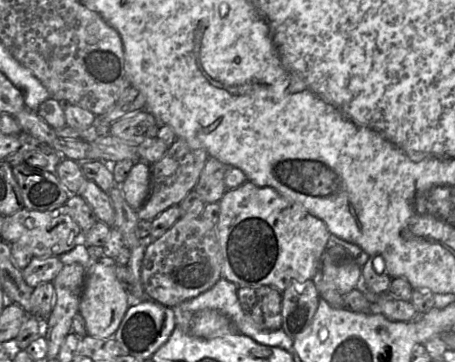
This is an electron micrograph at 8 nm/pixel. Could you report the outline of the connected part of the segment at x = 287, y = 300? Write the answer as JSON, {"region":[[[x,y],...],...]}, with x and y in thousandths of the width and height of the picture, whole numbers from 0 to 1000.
{"region":[[[688,773],[644,782],[620,807],[620,909],[642,936],[673,917],[697,859],[703,815]]]}

